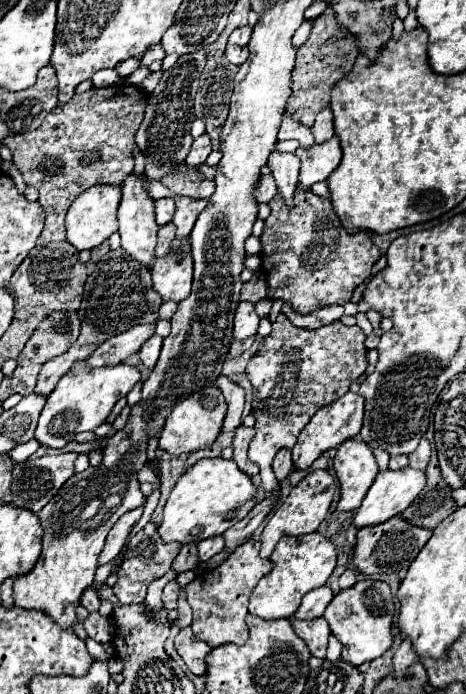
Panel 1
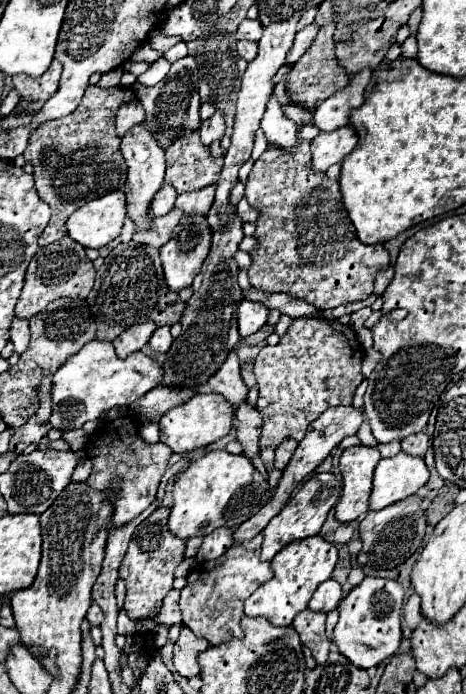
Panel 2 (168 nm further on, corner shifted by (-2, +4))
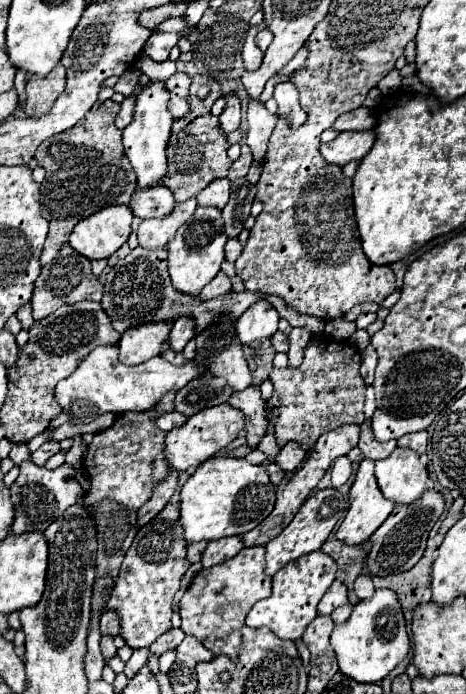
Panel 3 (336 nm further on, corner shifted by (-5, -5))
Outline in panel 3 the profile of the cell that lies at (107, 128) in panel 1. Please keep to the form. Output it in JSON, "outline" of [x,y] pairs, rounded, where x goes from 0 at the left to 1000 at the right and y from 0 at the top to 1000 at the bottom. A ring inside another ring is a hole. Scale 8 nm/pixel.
{"outline":[[[208,147],[152,187],[101,199],[75,219],[79,236],[97,242],[97,259],[88,265],[88,303],[105,317],[105,340],[88,366],[88,380],[105,380],[105,375],[122,369],[122,363],[144,352],[165,320],[225,297],[281,291],[290,277],[290,248],[277,231],[268,231],[260,187],[247,182],[251,161],[251,147]]]}

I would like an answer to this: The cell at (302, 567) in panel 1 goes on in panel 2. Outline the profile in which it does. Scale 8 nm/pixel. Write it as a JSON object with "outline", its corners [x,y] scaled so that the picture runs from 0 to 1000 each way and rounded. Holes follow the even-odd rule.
{"outline":[[[687,771],[614,785],[579,808],[588,831],[575,840],[558,843],[558,849],[549,849],[524,866],[524,883],[532,889],[567,889],[592,903],[627,901],[631,889],[661,875],[661,866],[665,866],[670,854],[678,852],[678,846],[687,840],[695,840],[700,834],[708,834],[721,808],[725,808],[725,791],[712,782],[704,782],[700,777],[691,777]]]}

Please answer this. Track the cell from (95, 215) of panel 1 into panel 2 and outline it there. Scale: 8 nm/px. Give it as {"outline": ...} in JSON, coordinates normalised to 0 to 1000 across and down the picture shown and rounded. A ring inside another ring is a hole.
{"outline":[[[266,275],[227,278],[176,295],[146,316],[146,339],[176,356],[215,359],[258,339],[270,313]]]}

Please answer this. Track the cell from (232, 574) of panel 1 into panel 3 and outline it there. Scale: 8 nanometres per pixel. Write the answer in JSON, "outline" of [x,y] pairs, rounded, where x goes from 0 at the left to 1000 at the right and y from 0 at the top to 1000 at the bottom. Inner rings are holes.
{"outline":[[[521,790],[496,807],[483,807],[479,813],[453,818],[436,818],[414,833],[410,844],[384,867],[388,908],[418,916],[440,934],[461,939],[461,945],[483,942],[500,954],[509,954],[517,931],[517,902],[526,899],[526,888],[552,865],[573,859],[582,859],[582,833],[569,827],[569,790]]]}

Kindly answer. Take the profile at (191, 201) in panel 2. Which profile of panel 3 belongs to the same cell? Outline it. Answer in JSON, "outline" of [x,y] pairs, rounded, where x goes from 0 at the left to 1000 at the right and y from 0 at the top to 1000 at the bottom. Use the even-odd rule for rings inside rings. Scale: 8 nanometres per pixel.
{"outline":[[[487,256],[457,259],[457,265],[448,265],[448,271],[440,271],[423,282],[423,297],[457,294],[461,300],[479,300],[487,294],[487,288],[491,288],[491,277],[496,277],[496,262]]]}

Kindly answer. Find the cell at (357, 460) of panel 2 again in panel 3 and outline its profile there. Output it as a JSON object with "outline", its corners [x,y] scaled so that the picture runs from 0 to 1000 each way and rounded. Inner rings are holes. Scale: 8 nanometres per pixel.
{"outline":[[[775,663],[749,706],[749,735],[719,772],[740,784],[779,784],[839,741],[848,726],[826,720],[805,683],[800,663]]]}

